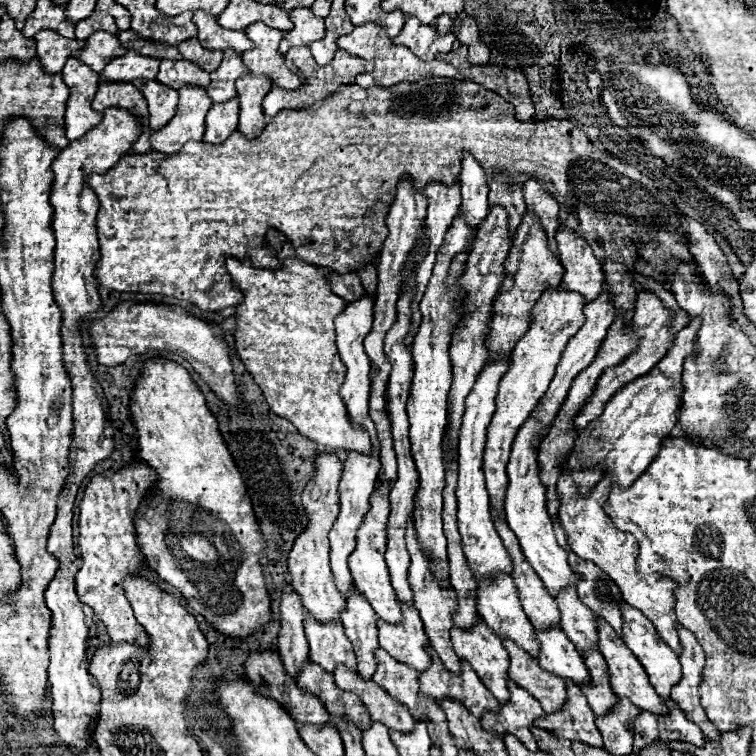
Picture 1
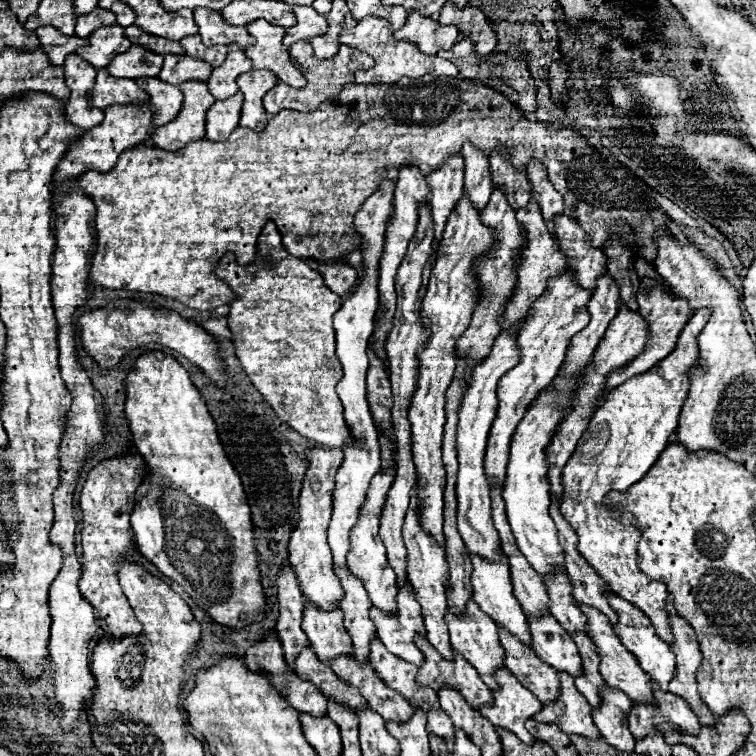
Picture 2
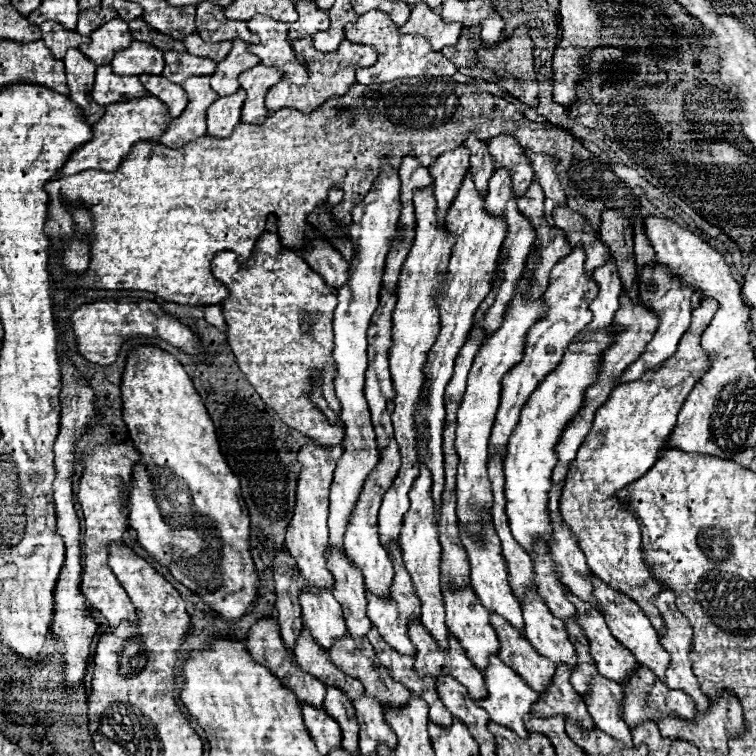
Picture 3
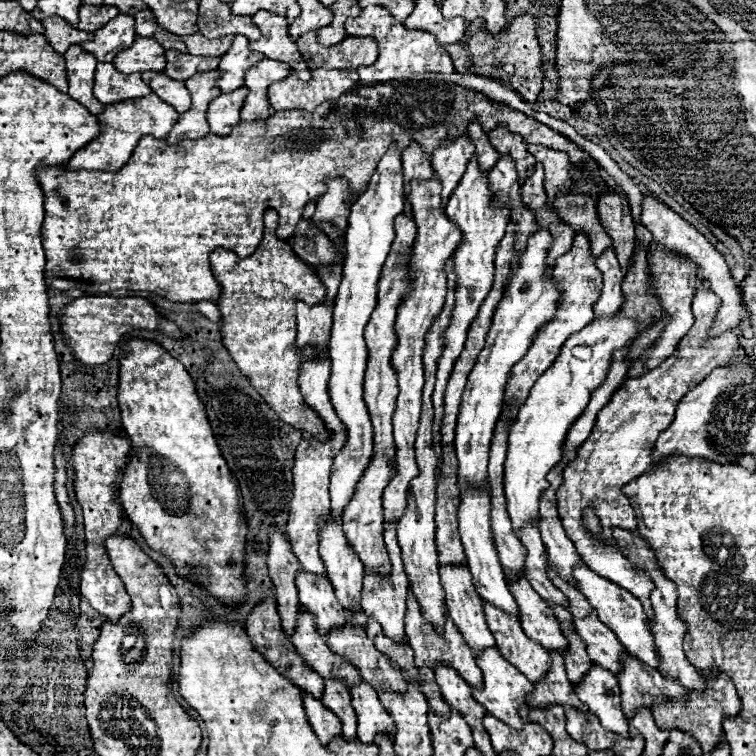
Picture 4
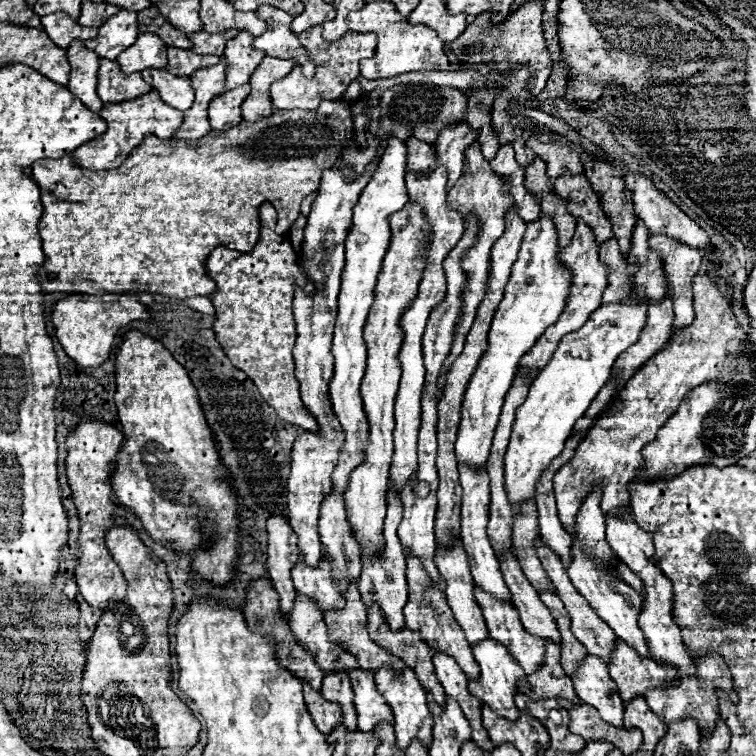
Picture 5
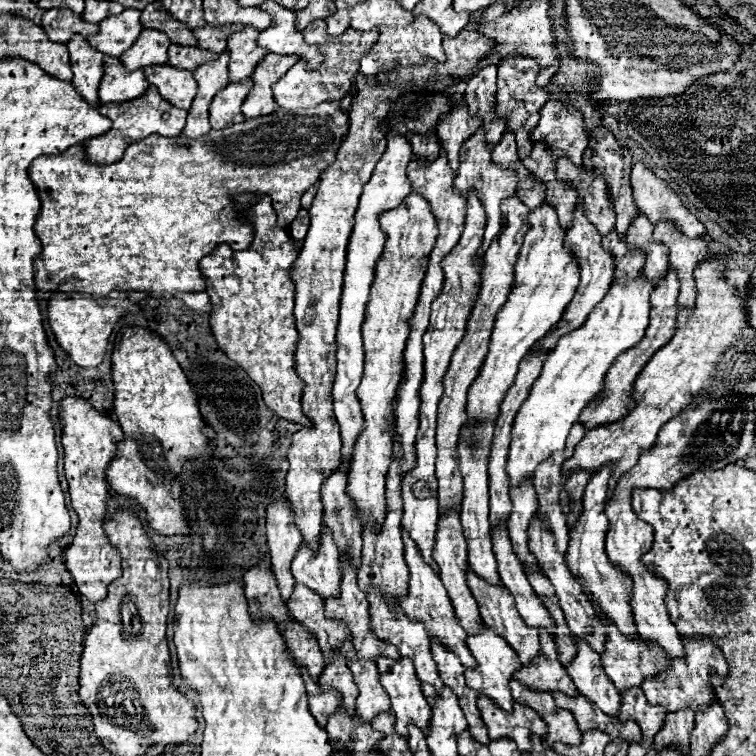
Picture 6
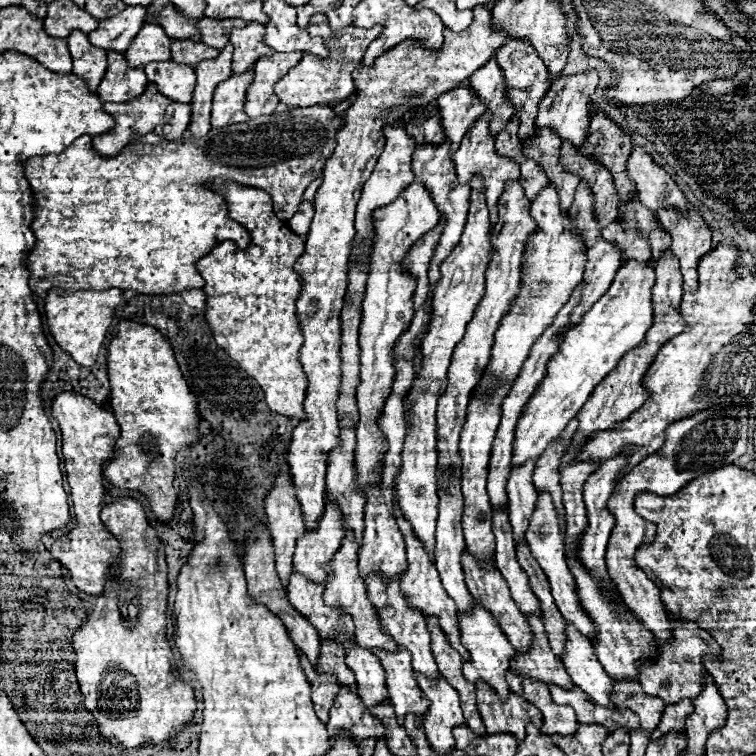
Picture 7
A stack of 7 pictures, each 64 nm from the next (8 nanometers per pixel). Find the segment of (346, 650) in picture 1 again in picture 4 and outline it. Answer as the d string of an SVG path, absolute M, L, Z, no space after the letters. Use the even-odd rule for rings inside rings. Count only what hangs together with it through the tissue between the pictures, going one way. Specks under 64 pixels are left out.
M300 570L296 574L296 588L300 594L300 606L316 616L316 626L320 634L328 634L334 626L346 622L344 608L334 596L334 588L326 576L310 574Z

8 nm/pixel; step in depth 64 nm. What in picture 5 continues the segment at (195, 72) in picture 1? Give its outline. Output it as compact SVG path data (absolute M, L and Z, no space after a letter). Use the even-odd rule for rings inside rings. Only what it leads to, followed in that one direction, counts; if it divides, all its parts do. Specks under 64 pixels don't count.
M168 46L168 72L178 74L178 76L190 76L198 68L218 64L218 60L220 58L216 56L196 54L192 50L172 50L172 46Z

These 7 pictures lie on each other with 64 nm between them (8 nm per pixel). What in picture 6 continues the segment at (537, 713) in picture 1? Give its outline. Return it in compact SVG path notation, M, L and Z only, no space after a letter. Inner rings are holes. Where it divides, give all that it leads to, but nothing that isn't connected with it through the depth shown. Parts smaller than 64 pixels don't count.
M482 622L480 632L478 634L468 634L466 638L466 646L470 648L472 656L476 658L476 668L474 670L466 670L466 684L468 688L476 690L476 692L484 692L486 696L490 696L502 710L510 712L512 710L512 696L510 696L510 678L512 674L522 666L518 660L518 654L508 646L508 642L504 642L504 638L500 638L490 626L486 626Z

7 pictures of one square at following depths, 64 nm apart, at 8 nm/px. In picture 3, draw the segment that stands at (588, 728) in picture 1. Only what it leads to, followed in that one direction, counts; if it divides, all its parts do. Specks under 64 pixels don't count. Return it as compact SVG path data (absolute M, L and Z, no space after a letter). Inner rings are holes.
M566 664L556 666L554 678L548 684L546 692L540 694L538 702L534 702L532 714L536 718L566 714L566 718L574 720L582 728L592 728L594 726L582 696L576 694L576 690L570 684L570 668Z

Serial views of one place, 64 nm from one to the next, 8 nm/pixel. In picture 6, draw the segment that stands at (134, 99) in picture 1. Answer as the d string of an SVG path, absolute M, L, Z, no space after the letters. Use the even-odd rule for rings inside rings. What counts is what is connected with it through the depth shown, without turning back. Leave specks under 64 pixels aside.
M104 58L104 76L98 90L100 104L128 102L140 98L146 90L148 82L144 82L142 70L128 72L120 58Z

